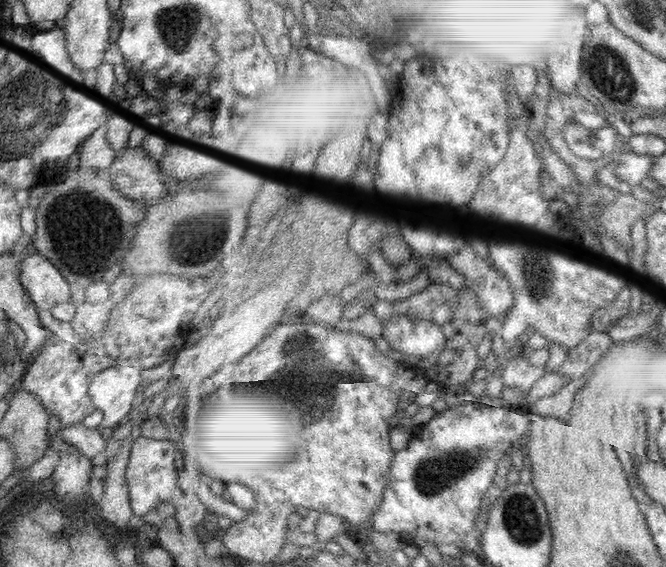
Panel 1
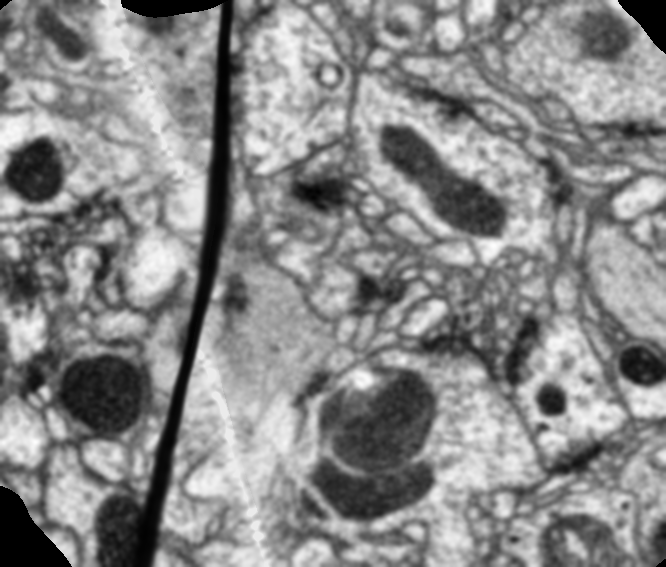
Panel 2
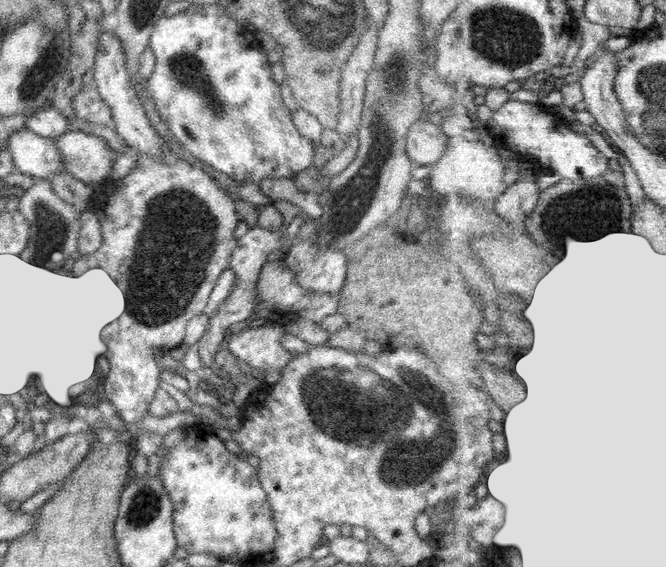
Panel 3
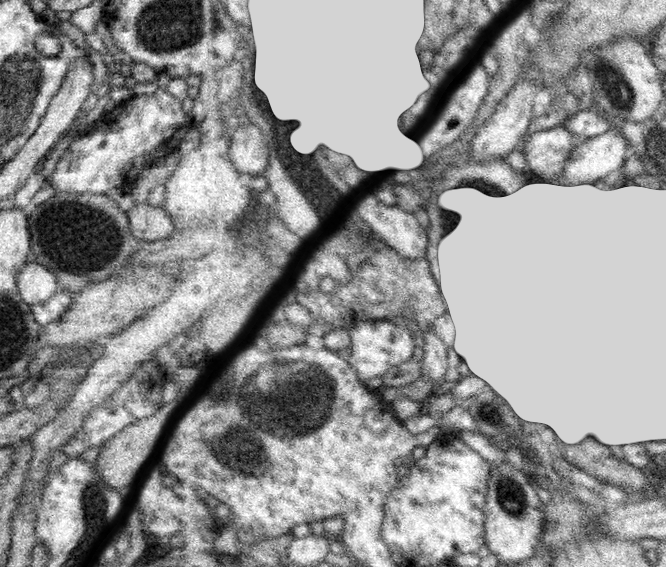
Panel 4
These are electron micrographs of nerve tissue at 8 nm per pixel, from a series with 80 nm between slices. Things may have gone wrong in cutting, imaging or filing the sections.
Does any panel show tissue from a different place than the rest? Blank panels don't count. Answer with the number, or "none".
none

